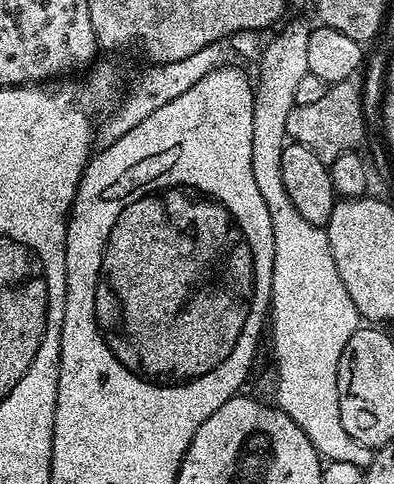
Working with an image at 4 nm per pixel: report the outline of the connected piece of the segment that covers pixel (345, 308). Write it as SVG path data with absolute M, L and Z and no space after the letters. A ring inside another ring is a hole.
M293 19L289 24L286 22L280 28L281 32L270 41L269 44L264 44L263 50L260 52L259 60L261 64L257 67L257 79L255 75L255 86L253 89L253 120L251 121L251 173L255 173L255 185L259 185L259 193L263 196L263 201L267 204L267 213L271 213L271 225L273 226L273 236L275 237L275 265L273 266L273 301L271 304L271 331L273 327L273 359L277 362L277 399L276 406L287 413L287 417L291 417L291 421L295 421L295 425L299 425L299 429L303 429L303 433L311 441L311 445L315 448L322 460L334 463L335 461L347 461L351 465L359 468L368 467L373 459L373 451L365 444L360 444L354 437L343 429L343 424L339 417L339 389L337 388L337 370L339 369L340 355L351 335L359 328L359 316L355 305L351 301L351 293L347 293L347 285L343 285L343 277L339 277L339 269L335 269L335 257L331 257L331 249L329 248L329 232L325 227L316 227L311 225L311 221L299 213L299 209L295 209L295 205L291 202L291 197L287 197L287 189L283 185L283 169L281 162L283 161L283 149L287 145L287 113L291 113L291 109L295 105L293 98L295 97L295 89L299 80L304 75L309 74L309 66L307 65L307 41L311 30L310 24L305 24L301 19Z

